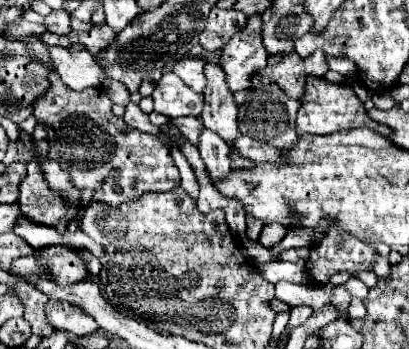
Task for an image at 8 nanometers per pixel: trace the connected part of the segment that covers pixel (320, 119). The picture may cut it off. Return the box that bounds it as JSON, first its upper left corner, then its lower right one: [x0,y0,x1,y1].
[297,76,391,136]

